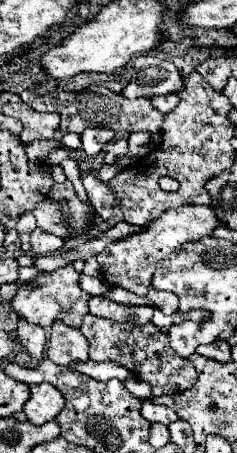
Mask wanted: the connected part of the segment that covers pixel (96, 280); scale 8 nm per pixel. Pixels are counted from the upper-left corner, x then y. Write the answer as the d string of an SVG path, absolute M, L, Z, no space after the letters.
M81 273L81 279L79 279L79 287L83 287L89 295L101 295L103 291L111 289L111 287L107 287L107 283L101 277L89 277L89 275L83 275L83 273Z

